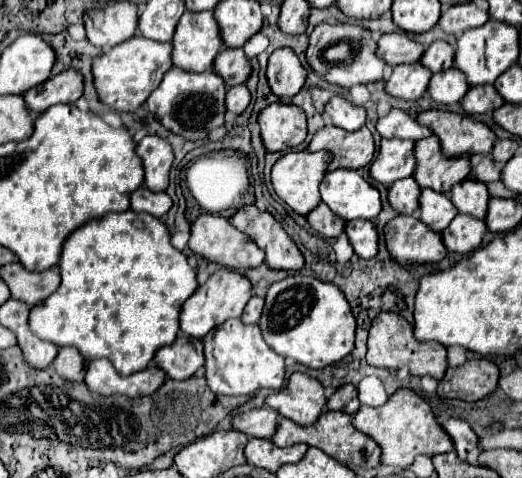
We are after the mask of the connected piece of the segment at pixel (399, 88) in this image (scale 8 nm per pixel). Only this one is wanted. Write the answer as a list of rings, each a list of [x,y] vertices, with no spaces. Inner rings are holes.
[[[420,61],[412,65],[396,65],[392,71],[392,77],[386,83],[386,91],[394,97],[416,101],[426,93],[430,77],[432,77],[432,71],[424,69]]]

